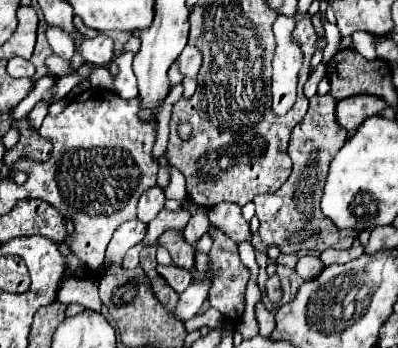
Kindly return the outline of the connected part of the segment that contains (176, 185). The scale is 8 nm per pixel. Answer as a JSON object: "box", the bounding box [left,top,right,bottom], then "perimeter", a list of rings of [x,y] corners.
{"box":[160,158,186,206],"perimeter":[[[162,158],[160,164],[166,166],[168,172],[170,172],[170,176],[172,176],[172,178],[170,178],[170,184],[168,184],[168,188],[166,188],[166,196],[168,196],[168,198],[174,198],[174,200],[182,206],[184,200],[186,200],[186,190],[184,190],[184,184],[186,184],[186,182],[184,182],[184,176],[178,174],[176,168],[170,168],[170,166],[168,166],[168,160]]]}

